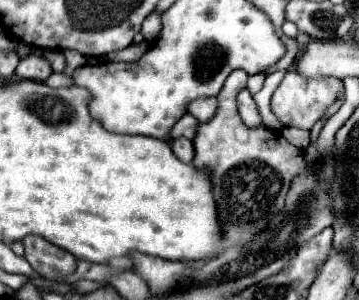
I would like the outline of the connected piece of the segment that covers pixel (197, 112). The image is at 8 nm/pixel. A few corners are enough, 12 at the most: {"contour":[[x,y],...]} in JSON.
{"contour":[[197,98],[187,114],[205,122],[215,114],[215,98]]}

